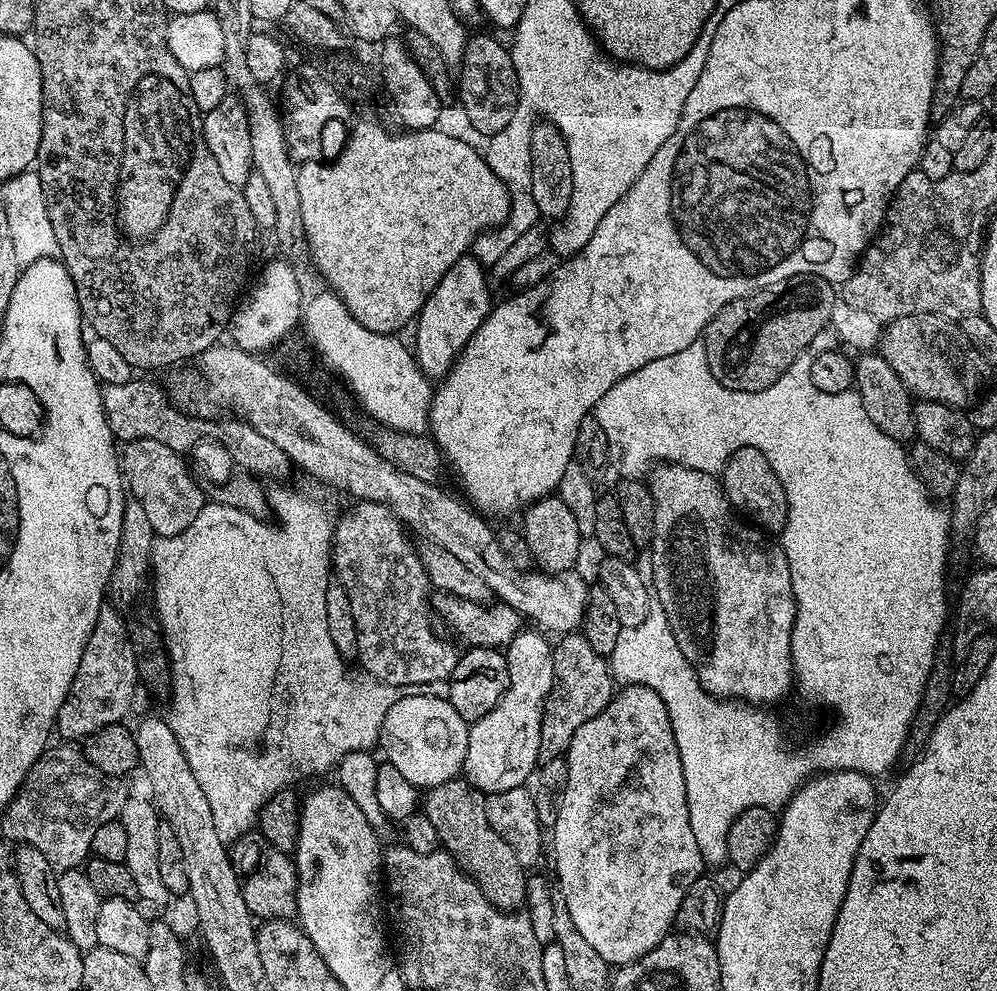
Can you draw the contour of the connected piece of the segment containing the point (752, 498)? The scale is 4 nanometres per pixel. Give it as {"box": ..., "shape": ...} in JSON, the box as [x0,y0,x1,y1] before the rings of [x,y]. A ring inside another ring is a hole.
{"box":[722,446,788,534],"shape":[[[754,446],[733,448],[722,473],[722,483],[724,495],[745,521],[768,534],[783,533],[788,517],[786,490],[778,474],[774,474],[770,462],[766,462],[766,454],[762,454],[762,450]]]}

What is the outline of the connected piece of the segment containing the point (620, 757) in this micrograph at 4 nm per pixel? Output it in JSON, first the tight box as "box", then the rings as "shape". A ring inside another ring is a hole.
{"box":[550,684,706,966],"shape":[[[629,684],[621,687],[619,691],[612,697],[612,701],[604,708],[602,714],[598,714],[594,718],[590,718],[590,722],[582,722],[582,726],[578,726],[578,730],[574,734],[574,738],[570,742],[566,753],[568,761],[568,781],[566,782],[566,794],[562,794],[560,799],[560,807],[556,809],[556,824],[550,830],[550,852],[556,855],[556,880],[560,883],[560,892],[558,888],[559,899],[566,902],[566,910],[570,912],[570,922],[574,922],[574,926],[578,928],[578,934],[582,934],[582,938],[586,938],[586,942],[590,942],[590,946],[594,946],[594,950],[598,950],[598,954],[602,954],[602,958],[610,966],[619,966],[629,964],[638,958],[647,956],[656,952],[658,942],[662,942],[664,937],[673,931],[672,923],[677,923],[680,907],[682,906],[682,898],[686,898],[686,894],[690,890],[690,886],[694,886],[696,880],[701,879],[705,875],[706,865],[702,858],[702,850],[698,850],[698,841],[694,838],[694,830],[690,830],[689,810],[686,806],[686,780],[682,778],[682,760],[678,758],[678,748],[674,742],[674,734],[670,726],[670,720],[666,714],[664,703],[658,694],[654,694],[654,690],[650,690],[645,684]]]}

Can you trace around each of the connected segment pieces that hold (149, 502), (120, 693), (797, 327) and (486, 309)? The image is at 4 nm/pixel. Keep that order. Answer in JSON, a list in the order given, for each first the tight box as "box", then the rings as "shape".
[{"box":[119,438,206,537],"shape":[[[142,438],[127,441],[119,458],[127,491],[131,499],[140,502],[146,510],[147,520],[157,537],[178,534],[180,529],[190,526],[190,522],[198,518],[206,503],[206,493],[181,453],[170,450],[170,446],[162,446],[162,442]]]},{"box":[55,606,136,742],"shape":[[[105,606],[98,614],[98,622],[86,642],[86,650],[82,650],[82,662],[78,666],[78,674],[74,674],[66,702],[62,702],[62,710],[58,710],[55,731],[68,739],[65,741],[80,742],[107,724],[121,723],[132,708],[136,688],[136,659],[132,643],[128,640],[128,627],[115,607]]]},{"box":[703,276,838,392],"shape":[[[798,276],[790,280],[783,280],[778,282],[774,286],[769,288],[763,288],[758,290],[754,294],[749,296],[743,296],[738,298],[734,302],[730,302],[722,310],[718,310],[718,314],[712,321],[704,327],[703,341],[704,349],[706,350],[706,358],[708,359],[708,365],[710,370],[714,374],[714,378],[718,378],[718,382],[722,382],[722,386],[726,386],[730,390],[735,392],[761,392],[764,388],[769,388],[770,385],[783,377],[785,370],[790,368],[791,364],[795,362],[800,354],[810,345],[813,341],[814,334],[818,334],[823,328],[829,327],[829,320],[831,318],[831,308],[834,306],[838,299],[837,289],[830,282],[826,282],[820,276]]]},{"box":[414,254,494,377],"shape":[[[469,254],[458,258],[458,262],[454,262],[454,266],[446,270],[446,274],[442,274],[442,282],[434,286],[430,298],[424,300],[422,310],[414,321],[414,359],[425,377],[443,377],[494,307],[494,299],[488,293],[490,280],[486,275],[485,265],[483,268],[474,256]]]}]

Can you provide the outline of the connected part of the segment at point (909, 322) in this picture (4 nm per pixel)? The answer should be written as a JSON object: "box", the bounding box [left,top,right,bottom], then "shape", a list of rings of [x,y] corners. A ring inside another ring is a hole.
{"box":[878,313,981,410],"shape":[[[918,313],[894,320],[883,329],[878,352],[886,358],[886,362],[890,362],[890,366],[894,366],[894,374],[902,378],[909,393],[920,400],[942,402],[951,408],[964,410],[981,391],[981,361],[959,323],[944,317]]]}

